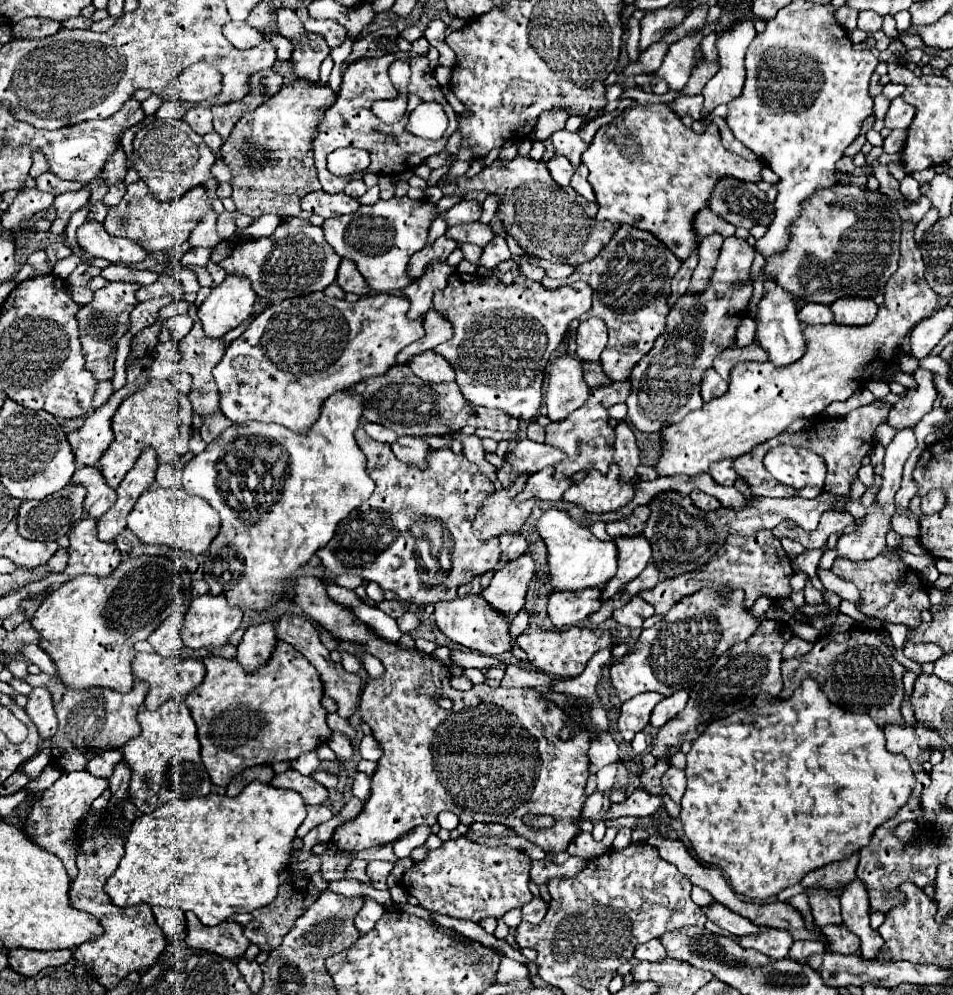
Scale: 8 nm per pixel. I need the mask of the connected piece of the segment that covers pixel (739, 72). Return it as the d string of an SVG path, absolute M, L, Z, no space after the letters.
M741 21L741 23L733 25L731 31L721 33L721 37L717 41L721 69L713 79L707 81L707 85L703 89L703 97L705 97L703 119L707 119L717 105L729 103L741 95L743 81L745 81L743 59L745 59L747 47L755 35L757 33L753 27L753 21Z

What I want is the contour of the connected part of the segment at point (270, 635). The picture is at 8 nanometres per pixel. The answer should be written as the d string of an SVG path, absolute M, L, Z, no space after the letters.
M273 623L251 625L245 631L245 635L243 635L243 639L237 647L237 657L235 659L247 673L253 673L271 659L277 641L279 639L275 635L275 625Z

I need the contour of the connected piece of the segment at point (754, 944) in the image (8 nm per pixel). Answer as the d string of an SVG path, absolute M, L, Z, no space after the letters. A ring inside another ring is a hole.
M763 929L763 933L759 933L759 935L741 937L739 943L743 947L757 949L771 959L785 959L791 949L793 939L789 937L789 933L785 933L781 929Z

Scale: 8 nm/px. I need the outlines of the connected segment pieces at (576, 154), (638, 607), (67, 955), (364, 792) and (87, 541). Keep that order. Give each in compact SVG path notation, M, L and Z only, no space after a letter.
M567 129L553 133L551 143L555 147L555 155L563 155L569 159L573 167L581 165L581 153L587 149L587 143L581 141L579 133L571 133Z
M633 597L633 601L629 601L629 605L623 605L621 609L615 609L613 611L613 619L619 623L619 625L625 625L625 627L631 627L631 629L641 629L643 627L643 621L647 617L651 617L655 613L655 609L641 601L641 597Z
M13 949L9 951L9 967L23 977L33 977L33 973L39 973L45 967L65 965L71 957L73 957L71 949L59 949L59 951Z
M357 773L355 783L353 783L353 795L355 797L369 797L369 793L371 793L371 777L365 773Z
M91 517L79 521L71 529L69 541L71 547L68 548L67 569L51 579L51 585L47 585L49 591L55 591L65 581L79 575L107 577L123 559L115 543L103 543L97 539L97 521Z

